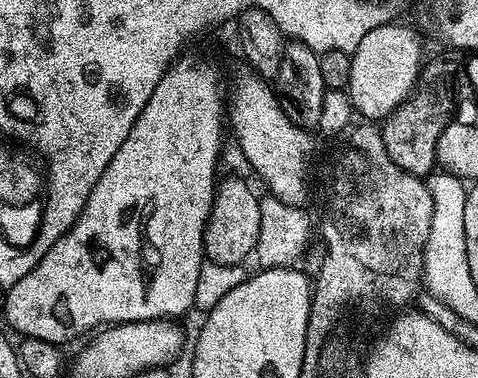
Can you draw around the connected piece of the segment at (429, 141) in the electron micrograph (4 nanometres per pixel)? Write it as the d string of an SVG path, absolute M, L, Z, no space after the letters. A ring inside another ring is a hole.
M440 85L435 90L432 87L415 87L412 94L403 103L399 103L388 114L388 118L383 120L380 136L386 145L386 153L390 161L394 161L394 165L398 165L406 173L421 177L433 174L437 166L436 146L440 139L445 138L449 130L448 118L451 117L454 107L451 94L444 99L448 93L450 93L449 88L444 85ZM437 92L440 94L440 99L436 99Z

